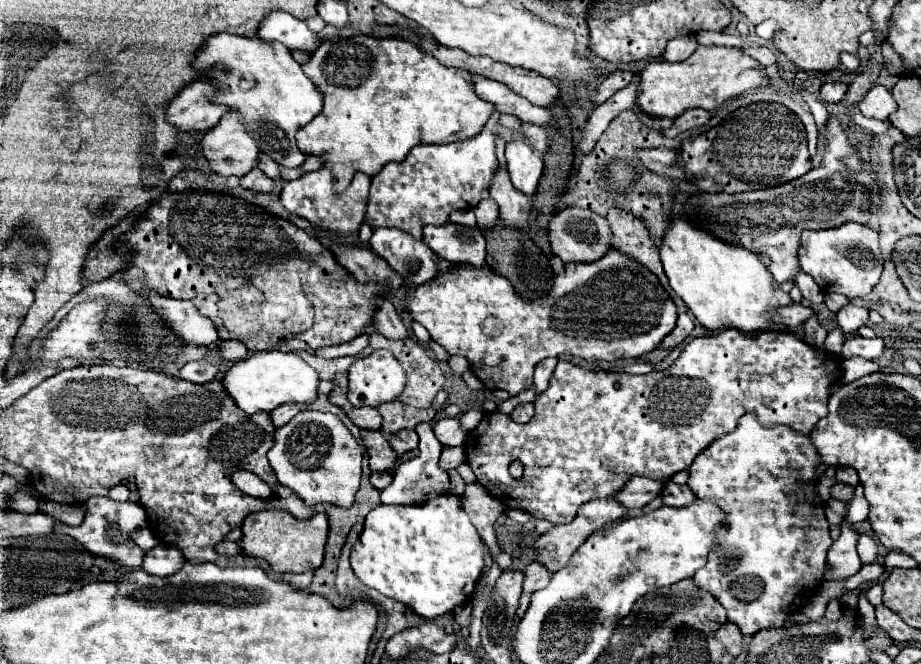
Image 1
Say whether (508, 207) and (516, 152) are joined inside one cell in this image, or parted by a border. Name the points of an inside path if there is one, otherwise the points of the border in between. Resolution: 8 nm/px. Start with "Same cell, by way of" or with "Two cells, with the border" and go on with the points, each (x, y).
Two cells, with the border (507, 169), (513, 187), (515, 187), (517, 191), (521, 191), (521, 193), (524, 193), (525, 195), (531, 197)

